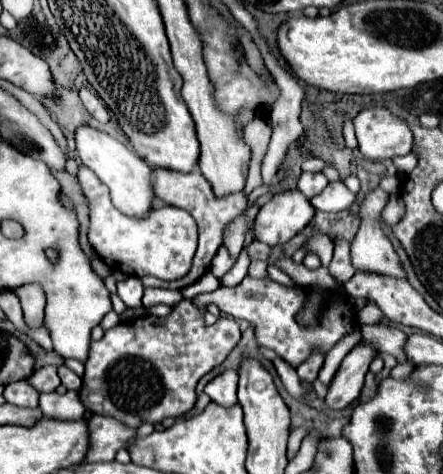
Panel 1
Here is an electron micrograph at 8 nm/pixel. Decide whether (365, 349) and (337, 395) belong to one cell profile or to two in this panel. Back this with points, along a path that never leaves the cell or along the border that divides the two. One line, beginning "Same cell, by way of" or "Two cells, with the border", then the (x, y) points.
Same cell, by way of (342, 380)

